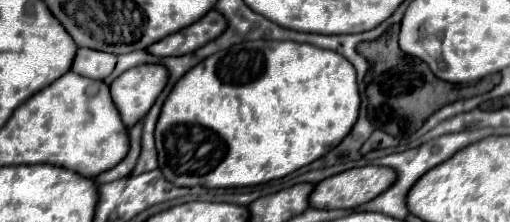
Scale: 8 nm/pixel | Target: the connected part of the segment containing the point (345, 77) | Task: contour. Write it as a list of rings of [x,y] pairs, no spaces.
[[[242,41],[238,45],[232,45],[230,49],[224,49],[220,53],[214,53],[212,57],[206,57],[200,61],[200,65],[192,67],[170,91],[166,97],[156,131],[154,131],[154,141],[156,141],[156,151],[158,151],[158,165],[164,177],[168,177],[170,183],[178,187],[248,187],[248,185],[260,185],[278,177],[284,177],[318,157],[322,157],[326,151],[334,149],[352,129],[356,115],[360,107],[360,95],[358,95],[358,85],[356,85],[356,71],[352,63],[348,63],[342,55],[334,51],[326,51],[320,47],[312,47],[308,43],[296,43],[296,41]]]

